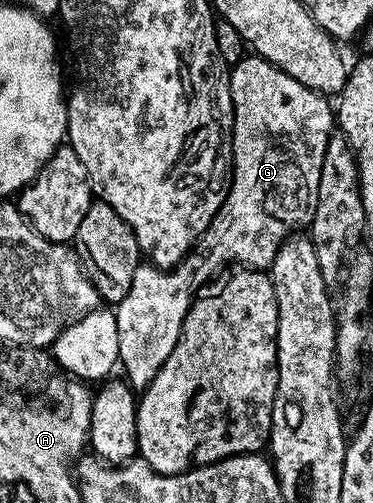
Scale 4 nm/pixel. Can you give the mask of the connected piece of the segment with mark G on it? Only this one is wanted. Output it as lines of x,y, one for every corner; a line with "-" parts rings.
244,56
230,67
229,73
235,116
229,139
229,162
233,169
227,199
182,262
170,268
138,266
129,292
113,310
117,320
118,365
121,370
123,366
126,381
137,392
146,390
165,360
169,360
187,309
208,282
232,264
270,267
283,241
292,237
298,226
310,227
315,215
321,164
337,122
332,103
330,106
324,95
305,88
305,84
258,56

